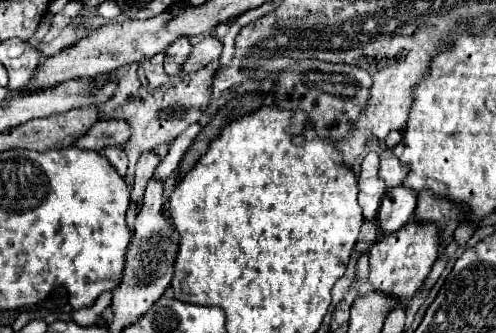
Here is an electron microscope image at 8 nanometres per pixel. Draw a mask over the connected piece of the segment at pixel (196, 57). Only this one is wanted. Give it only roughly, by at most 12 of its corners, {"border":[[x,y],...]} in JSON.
{"border":[[208,35],[192,47],[180,69],[198,71],[222,53],[222,43]]}

